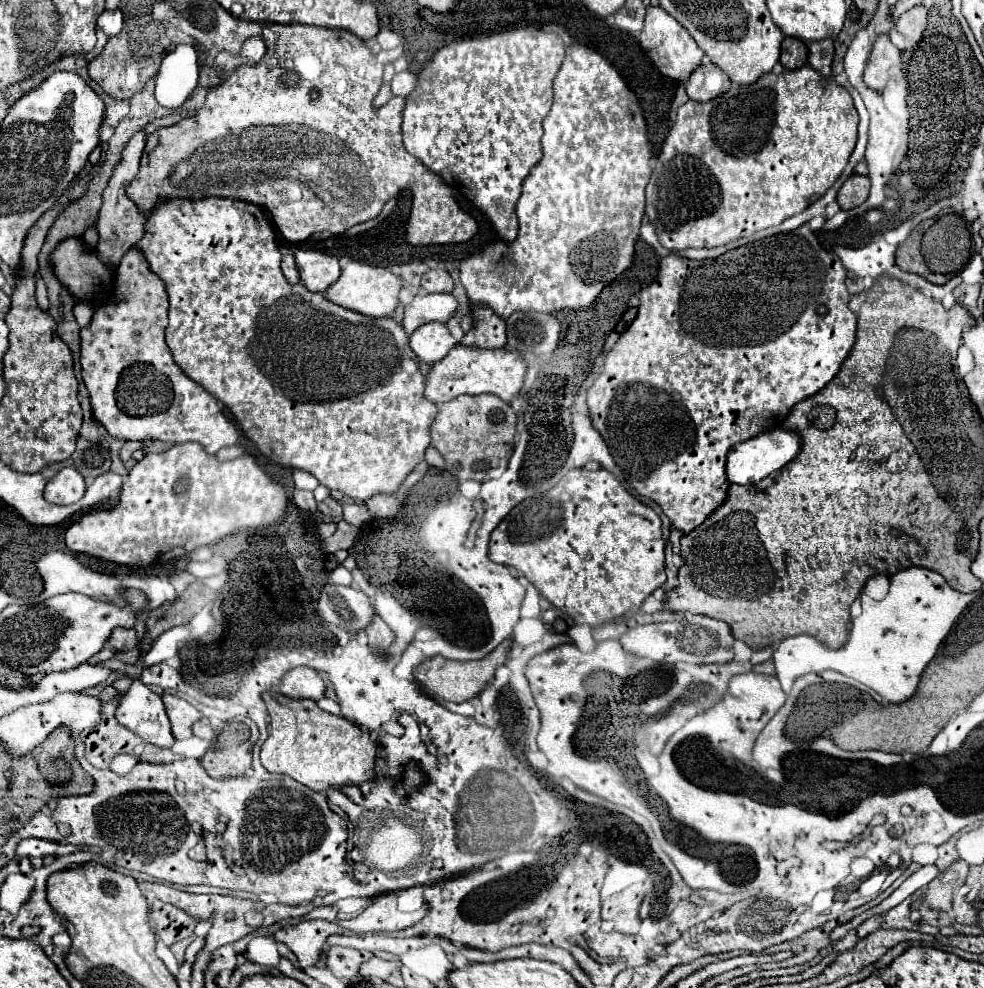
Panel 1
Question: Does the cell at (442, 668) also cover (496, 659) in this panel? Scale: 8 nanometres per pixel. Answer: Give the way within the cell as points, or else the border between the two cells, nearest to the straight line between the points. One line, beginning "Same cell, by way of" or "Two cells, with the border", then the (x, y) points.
Same cell, by way of (471, 675)

